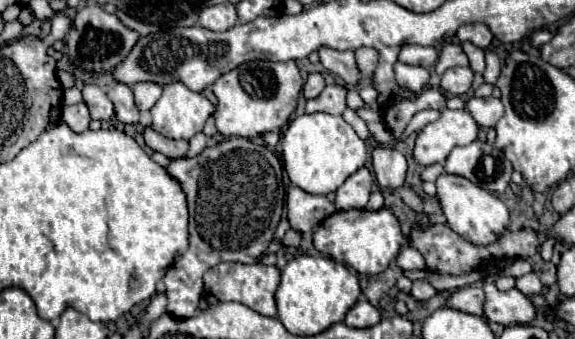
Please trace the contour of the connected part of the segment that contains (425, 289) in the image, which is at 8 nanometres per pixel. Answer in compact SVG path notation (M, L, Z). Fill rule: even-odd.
M413 281L413 289L411 289L411 295L415 297L415 299L421 299L421 301L425 301L425 299L431 299L433 295L435 295L437 291L427 283L427 281Z

